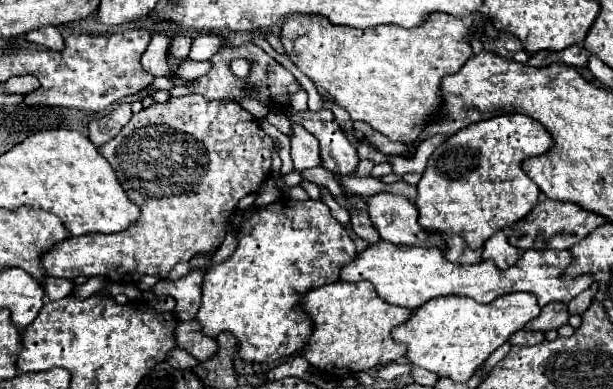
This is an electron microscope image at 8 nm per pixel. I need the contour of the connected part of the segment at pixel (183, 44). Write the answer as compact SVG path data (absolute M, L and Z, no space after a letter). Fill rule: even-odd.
M174 36L172 46L170 46L170 56L176 56L176 58L184 60L188 56L188 52L190 52L190 46L192 46L190 36Z

